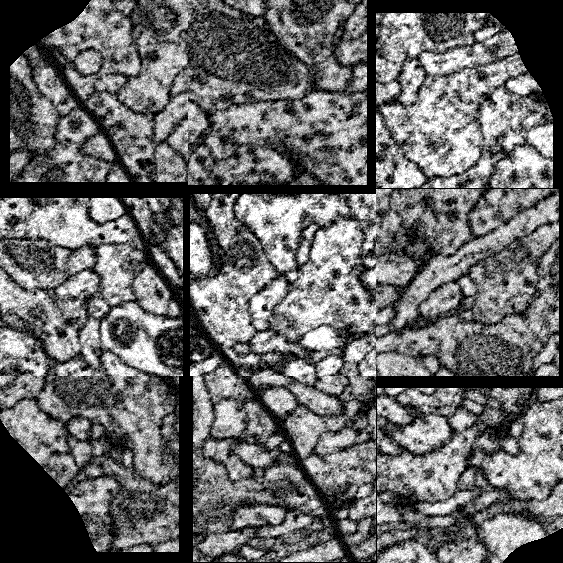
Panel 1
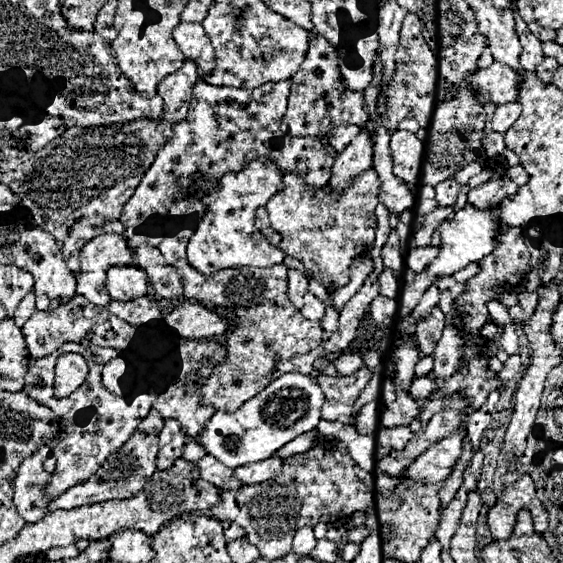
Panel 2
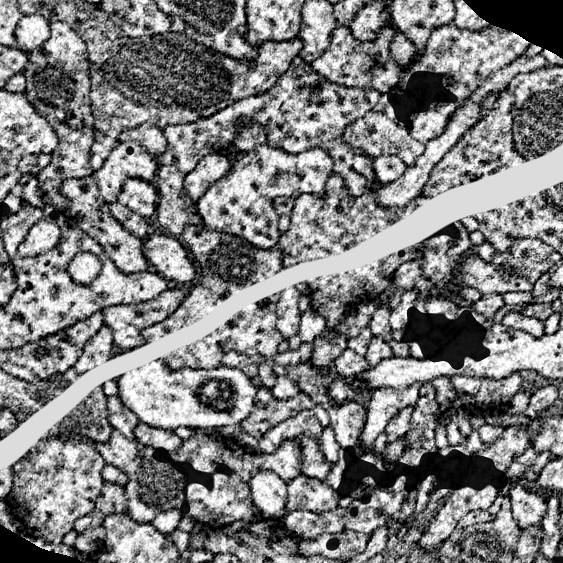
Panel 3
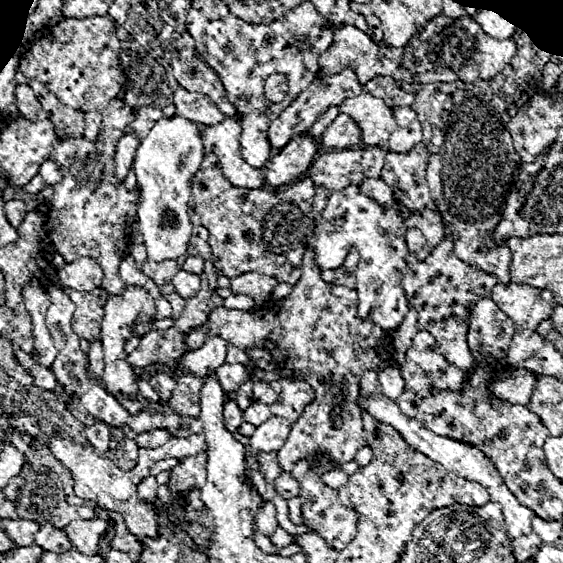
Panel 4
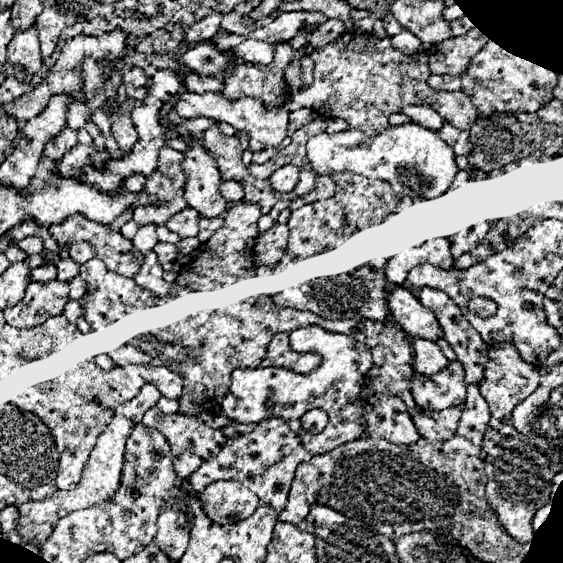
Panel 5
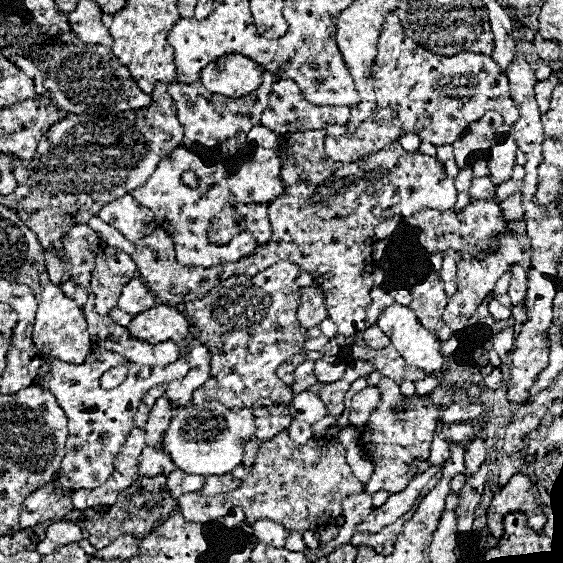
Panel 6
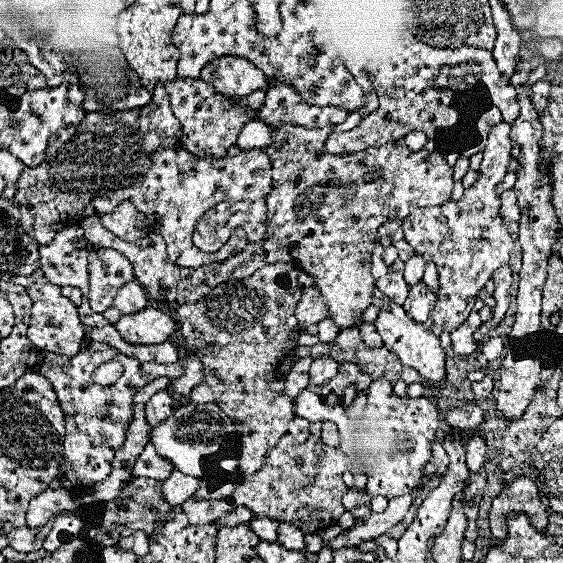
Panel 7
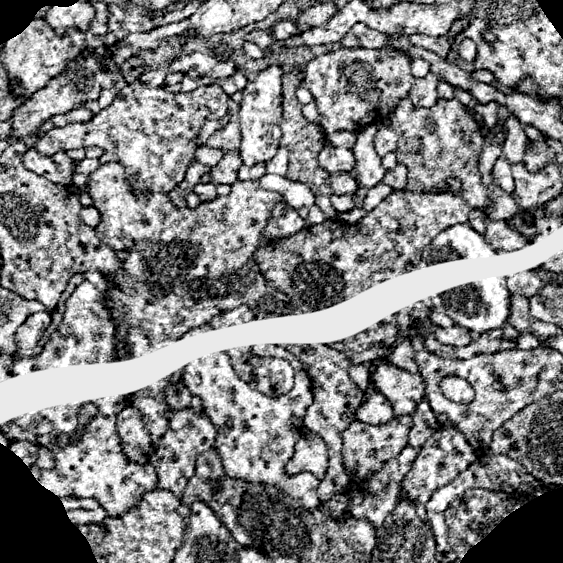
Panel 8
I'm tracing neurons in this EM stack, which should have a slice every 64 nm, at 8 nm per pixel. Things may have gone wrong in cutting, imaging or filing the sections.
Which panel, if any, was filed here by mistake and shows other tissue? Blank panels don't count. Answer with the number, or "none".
none

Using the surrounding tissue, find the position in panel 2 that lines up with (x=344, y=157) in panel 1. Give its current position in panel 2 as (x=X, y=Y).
(x=232, y=146)

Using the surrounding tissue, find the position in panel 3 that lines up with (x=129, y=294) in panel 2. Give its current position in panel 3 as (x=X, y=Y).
(x=133, y=201)

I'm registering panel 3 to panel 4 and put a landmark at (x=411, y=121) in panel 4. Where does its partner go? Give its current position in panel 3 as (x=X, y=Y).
(x=130, y=134)

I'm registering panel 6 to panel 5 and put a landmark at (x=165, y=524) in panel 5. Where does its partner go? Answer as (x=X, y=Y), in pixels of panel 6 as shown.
(x=281, y=24)

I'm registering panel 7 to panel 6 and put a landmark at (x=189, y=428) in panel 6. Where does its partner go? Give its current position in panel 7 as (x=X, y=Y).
(x=190, y=427)

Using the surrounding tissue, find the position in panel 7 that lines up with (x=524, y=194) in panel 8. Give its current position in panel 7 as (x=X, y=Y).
(x=231, y=533)

